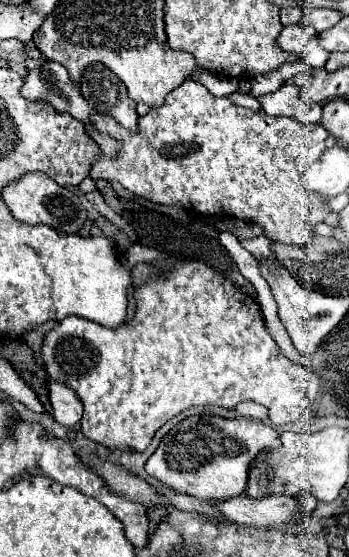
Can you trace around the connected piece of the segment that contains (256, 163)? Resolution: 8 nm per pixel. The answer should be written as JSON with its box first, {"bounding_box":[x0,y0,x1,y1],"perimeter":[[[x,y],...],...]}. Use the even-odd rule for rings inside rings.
{"bounding_box":[19,62,331,244],"perimeter":[[[47,62],[29,72],[19,94],[29,102],[47,102],[57,112],[67,112],[83,124],[93,124],[99,134],[111,136],[121,144],[119,158],[111,158],[103,150],[99,152],[89,170],[93,180],[117,180],[129,192],[159,204],[179,206],[209,216],[233,216],[255,222],[263,228],[263,234],[271,242],[283,244],[311,244],[315,238],[315,226],[321,224],[331,212],[327,198],[301,186],[301,174],[325,152],[327,130],[319,124],[301,124],[295,118],[267,116],[265,112],[247,110],[231,104],[227,98],[213,96],[203,84],[187,80],[183,86],[167,94],[163,106],[151,108],[145,116],[139,116],[137,134],[131,134],[113,116],[91,106],[79,94],[77,86],[67,74],[67,68],[59,62]]]}

